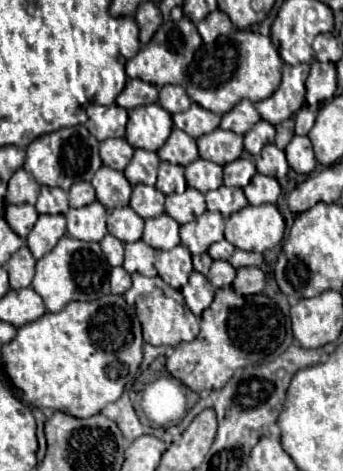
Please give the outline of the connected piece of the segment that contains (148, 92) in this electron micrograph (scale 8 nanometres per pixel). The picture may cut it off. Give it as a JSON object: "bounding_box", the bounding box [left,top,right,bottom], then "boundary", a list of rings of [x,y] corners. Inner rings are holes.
{"bounding_box":[117,80,157,110],"boundary":[[[129,80],[123,92],[117,96],[117,104],[125,110],[143,106],[143,104],[153,104],[157,102],[157,88],[149,82],[143,80]]]}

